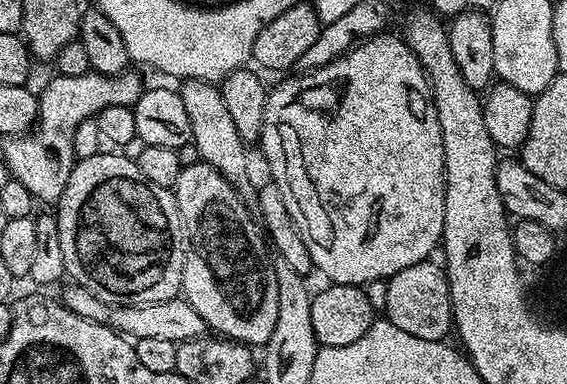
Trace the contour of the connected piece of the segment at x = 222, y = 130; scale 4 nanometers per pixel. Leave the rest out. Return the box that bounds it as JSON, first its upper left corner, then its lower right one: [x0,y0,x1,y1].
[178,78,258,205]

